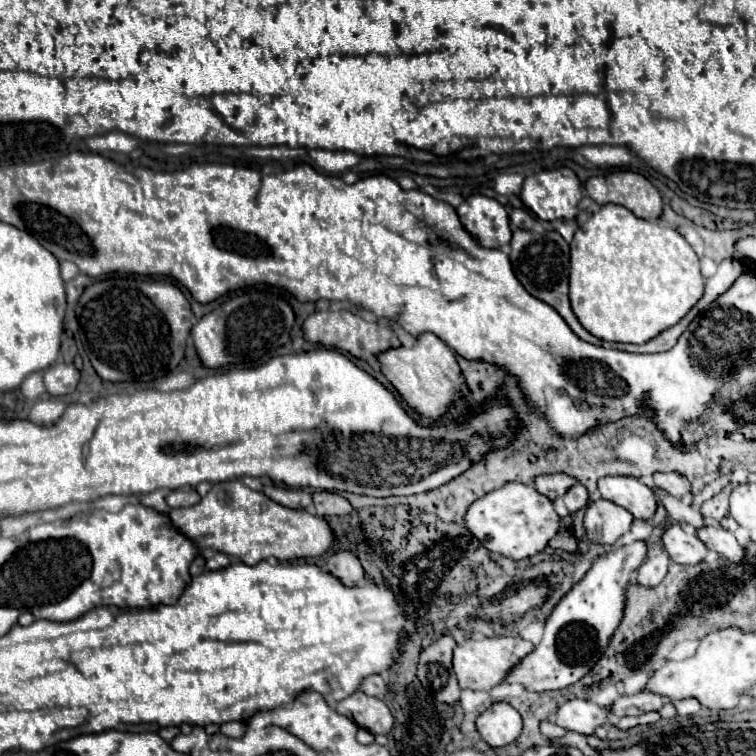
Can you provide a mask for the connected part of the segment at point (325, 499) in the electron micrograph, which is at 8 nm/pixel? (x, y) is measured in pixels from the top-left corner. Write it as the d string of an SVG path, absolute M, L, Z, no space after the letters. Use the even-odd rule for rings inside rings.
M325 490L313 492L313 504L317 508L317 514L325 516L325 518L327 516L343 516L353 510L349 500L345 500L341 494L325 492Z

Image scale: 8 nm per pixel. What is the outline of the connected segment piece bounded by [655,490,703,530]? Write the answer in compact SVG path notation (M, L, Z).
M655 490L655 494L661 498L663 506L667 508L667 512L669 512L669 516L671 516L673 520L677 520L679 524L691 524L695 530L703 528L703 516L701 516L699 510L695 510L693 506L685 504L685 502L679 500L679 498L667 496L667 492L663 492L663 490Z

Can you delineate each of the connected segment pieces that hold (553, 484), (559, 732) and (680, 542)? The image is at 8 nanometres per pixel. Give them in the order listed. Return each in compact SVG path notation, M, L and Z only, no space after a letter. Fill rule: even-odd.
M551 474L551 476L537 476L535 478L535 488L543 496L547 496L549 500L561 498L575 484L577 484L577 480L573 476L563 476L563 474Z
M543 720L543 722L541 722L541 734L547 736L549 740L561 738L561 736L565 736L565 732L567 732L565 728L561 728L561 726L557 726L557 724L549 722L549 720Z
M673 524L665 530L663 548L669 554L669 558L677 564L699 564L707 556L705 544L697 538L695 532L685 530L679 524Z

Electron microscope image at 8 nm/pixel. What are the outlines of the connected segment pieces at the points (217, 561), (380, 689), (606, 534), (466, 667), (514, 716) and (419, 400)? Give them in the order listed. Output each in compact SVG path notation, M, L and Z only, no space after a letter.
M213 552L209 558L207 558L207 570L219 570L219 568L225 568L229 566L231 560L227 554L221 554L221 552Z
M371 674L367 676L363 682L361 682L361 690L369 696L377 696L377 698L383 698L385 692L387 692L387 684L385 680L379 676L379 674Z
M609 500L591 502L585 512L587 538L597 544L615 544L631 530L631 522L633 516Z
M467 636L465 642L459 644L453 652L453 670L461 688L491 690L531 650L533 644L521 636Z
M495 702L477 718L477 730L489 746L507 746L521 734L521 716L507 702Z
M431 332L421 334L413 348L393 348L379 354L377 360L383 368L385 378L395 386L399 396L423 418L443 418L455 402L463 400L469 394L469 386L455 360L455 352Z

